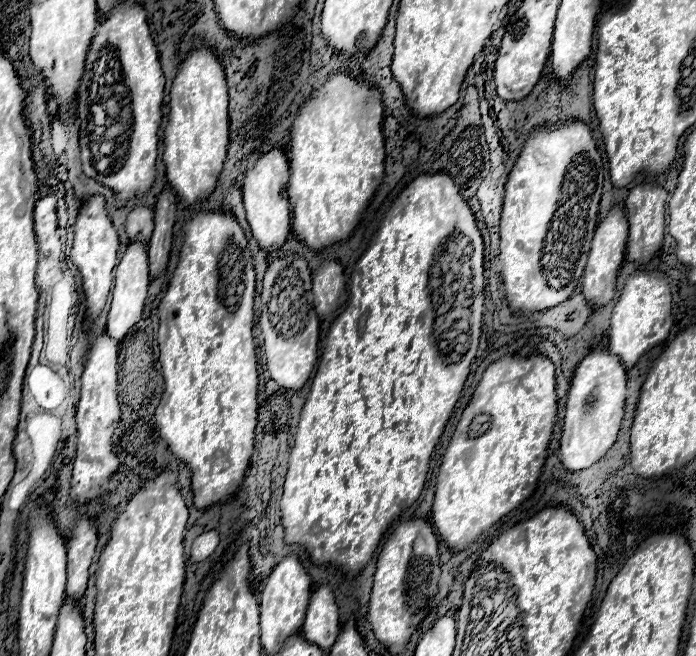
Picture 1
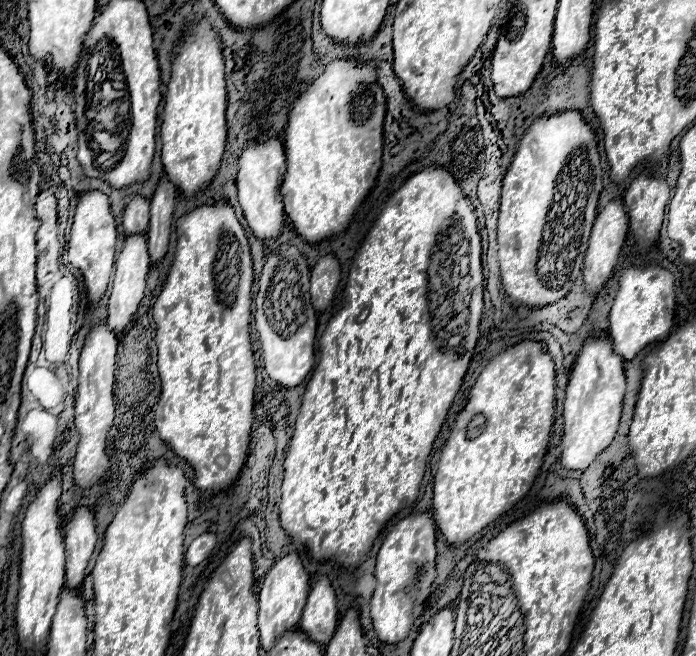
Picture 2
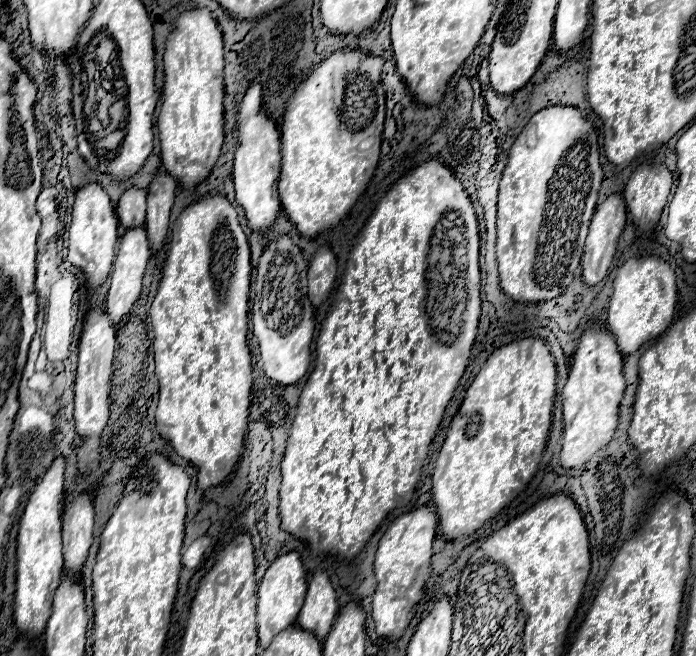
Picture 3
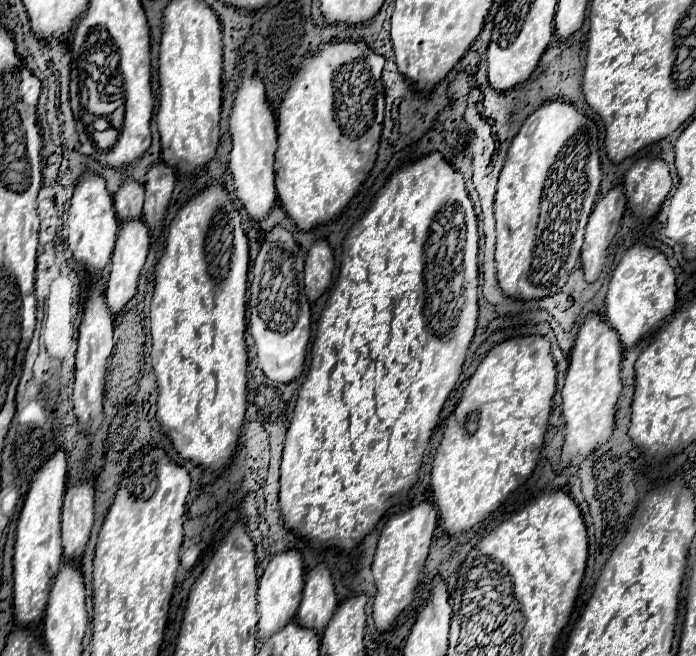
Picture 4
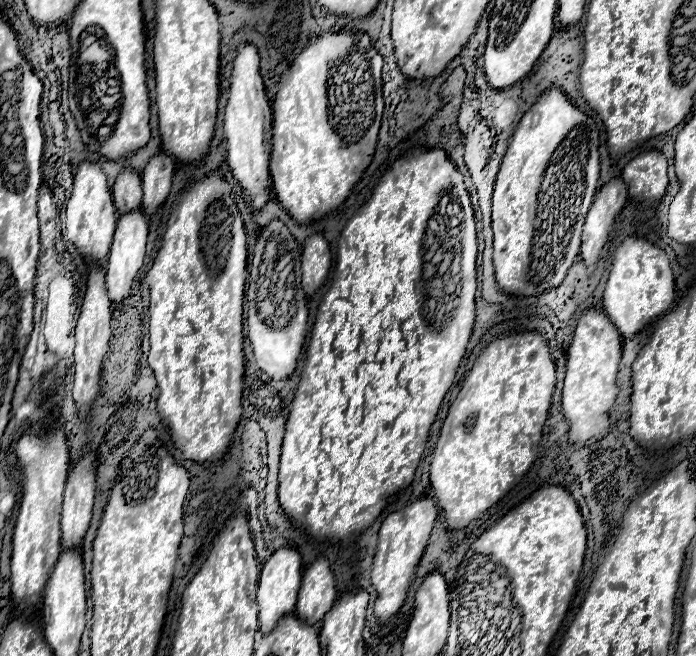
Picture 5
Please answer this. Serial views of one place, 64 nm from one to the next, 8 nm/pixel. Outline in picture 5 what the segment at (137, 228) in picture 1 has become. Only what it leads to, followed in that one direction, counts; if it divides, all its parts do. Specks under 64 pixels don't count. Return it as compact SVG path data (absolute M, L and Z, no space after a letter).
M124 168L114 186L112 186L114 206L120 214L126 210L138 210L142 206L142 180L140 174L134 168Z

